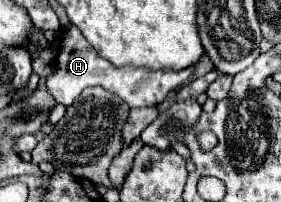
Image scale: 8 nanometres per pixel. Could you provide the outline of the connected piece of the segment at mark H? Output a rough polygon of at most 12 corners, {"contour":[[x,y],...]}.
{"contour":[[77,27],[63,33],[47,91],[69,105],[103,87],[129,107],[161,103],[193,73],[113,67]]}

